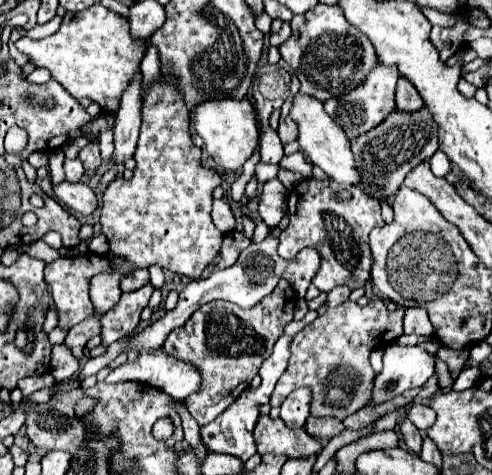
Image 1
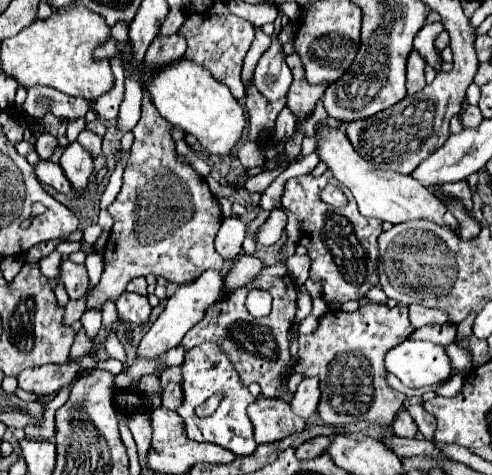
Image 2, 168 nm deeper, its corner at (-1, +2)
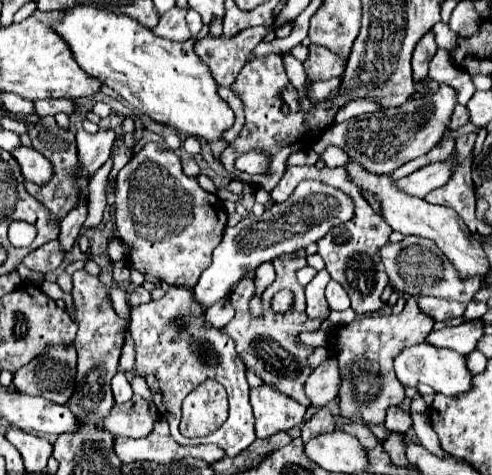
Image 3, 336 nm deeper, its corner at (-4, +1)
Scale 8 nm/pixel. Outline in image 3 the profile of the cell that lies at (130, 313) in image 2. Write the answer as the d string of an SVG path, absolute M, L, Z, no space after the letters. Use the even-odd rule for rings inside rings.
M174 287L160 301L150 301L146 305L136 305L130 309L130 333L136 343L136 369L134 373L146 377L148 387L154 391L154 403L160 415L168 417L170 433L180 445L202 445L214 443L226 451L228 457L236 457L240 451L250 447L256 441L254 415L250 407L250 387L246 381L246 367L236 357L234 341L220 333L220 329L204 325L204 313L192 313L188 309L190 289ZM204 379L218 381L230 401L230 415L226 423L200 439L188 439L178 431L182 417L182 401L192 393Z

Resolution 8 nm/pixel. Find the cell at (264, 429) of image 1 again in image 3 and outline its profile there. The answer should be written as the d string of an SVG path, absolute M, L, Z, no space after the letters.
M262 385L250 391L250 403L256 417L256 435L268 439L280 431L290 431L304 423L306 407L292 401L288 395L276 393L272 387Z

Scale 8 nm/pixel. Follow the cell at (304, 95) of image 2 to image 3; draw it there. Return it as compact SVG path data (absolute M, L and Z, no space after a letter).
M310 45L308 49L310 53L308 53L308 59L304 61L304 69L310 81L328 81L344 73L346 61L340 61L336 53L328 53L328 49L322 49L318 45Z

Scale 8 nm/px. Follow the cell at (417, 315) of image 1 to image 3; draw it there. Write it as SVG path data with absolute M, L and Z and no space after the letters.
M420 297L418 307L422 313L430 315L434 321L450 321L450 319L464 315L464 305L448 303L448 301L436 301L436 297Z

